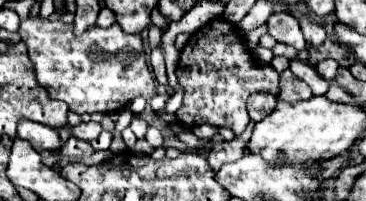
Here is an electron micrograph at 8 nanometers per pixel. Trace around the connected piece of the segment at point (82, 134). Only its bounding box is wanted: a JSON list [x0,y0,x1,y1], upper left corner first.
[72,121,102,141]

